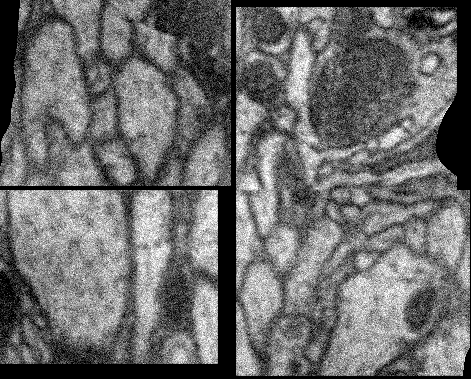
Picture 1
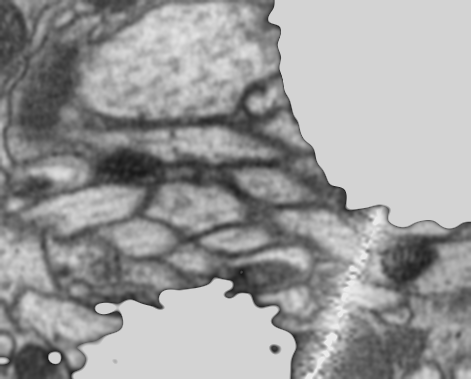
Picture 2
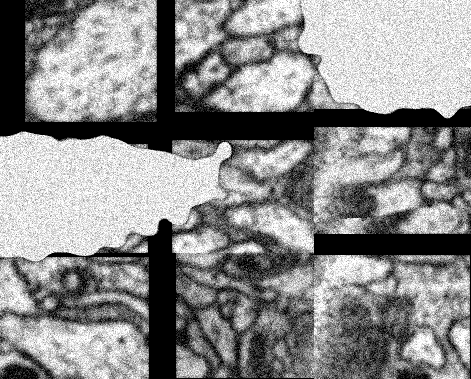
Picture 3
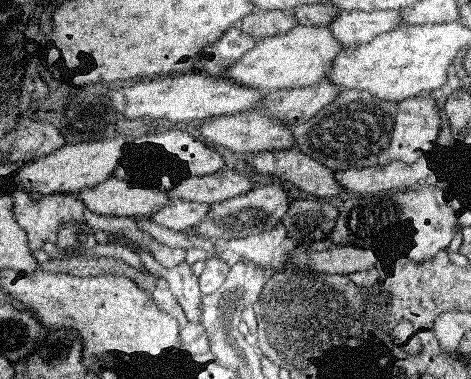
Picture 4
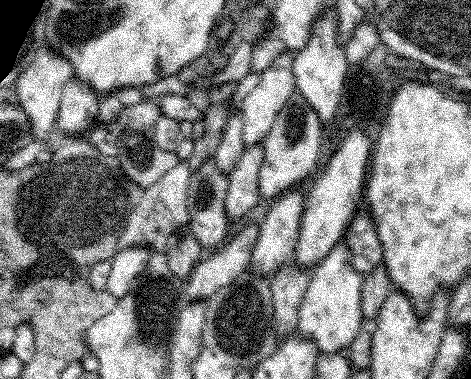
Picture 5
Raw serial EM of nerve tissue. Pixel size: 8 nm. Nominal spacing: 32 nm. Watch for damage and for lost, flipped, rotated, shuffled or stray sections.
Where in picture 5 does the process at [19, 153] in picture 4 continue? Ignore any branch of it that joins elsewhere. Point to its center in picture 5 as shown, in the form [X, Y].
[364, 39]

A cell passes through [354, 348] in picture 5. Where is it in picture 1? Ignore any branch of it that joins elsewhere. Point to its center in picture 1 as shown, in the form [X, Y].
[100, 74]

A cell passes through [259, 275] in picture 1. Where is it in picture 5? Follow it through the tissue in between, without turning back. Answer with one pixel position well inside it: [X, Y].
[259, 108]

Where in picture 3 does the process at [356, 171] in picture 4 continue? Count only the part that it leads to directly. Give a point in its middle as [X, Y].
[359, 173]

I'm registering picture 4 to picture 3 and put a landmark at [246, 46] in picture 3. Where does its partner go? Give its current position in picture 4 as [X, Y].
[264, 20]

